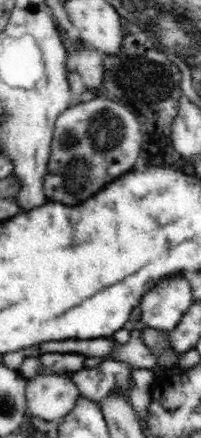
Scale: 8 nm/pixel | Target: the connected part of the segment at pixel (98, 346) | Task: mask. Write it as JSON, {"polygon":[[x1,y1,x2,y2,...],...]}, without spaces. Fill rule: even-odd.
{"polygon":[[106,337,86,340,52,340,42,342,36,348,41,354,46,353,80,353,88,358,103,357,111,353,115,346,119,345,114,339,108,341]]}

